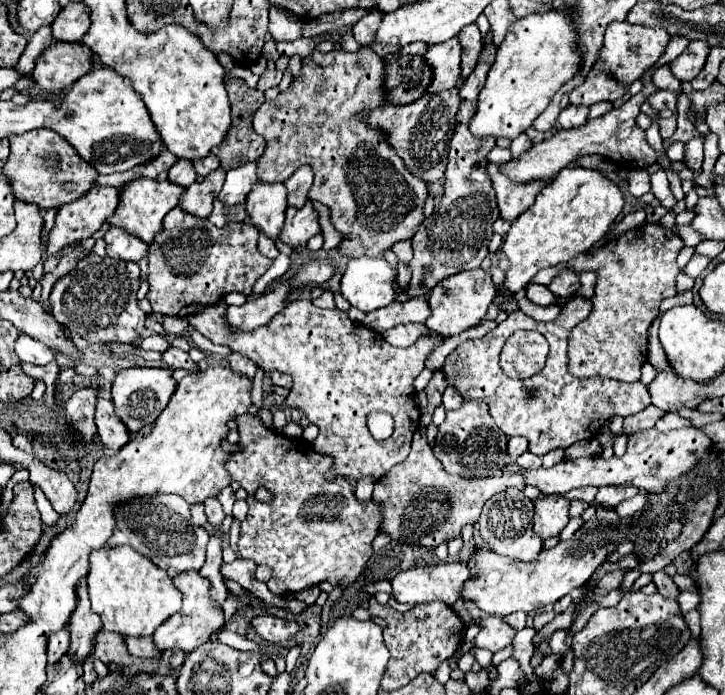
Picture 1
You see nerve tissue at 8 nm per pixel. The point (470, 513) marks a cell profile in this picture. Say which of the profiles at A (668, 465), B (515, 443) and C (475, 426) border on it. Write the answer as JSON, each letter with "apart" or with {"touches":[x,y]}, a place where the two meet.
{"A":{"touches":[516,474]},"B":"apart","C":{"touches":[454,473]}}

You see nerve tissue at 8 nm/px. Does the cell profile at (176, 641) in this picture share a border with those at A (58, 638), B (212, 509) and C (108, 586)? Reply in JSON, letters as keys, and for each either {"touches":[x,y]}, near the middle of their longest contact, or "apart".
{"A":"apart","B":"apart","C":{"touches":[174,612]}}

